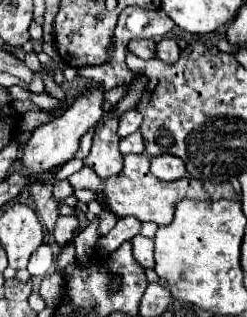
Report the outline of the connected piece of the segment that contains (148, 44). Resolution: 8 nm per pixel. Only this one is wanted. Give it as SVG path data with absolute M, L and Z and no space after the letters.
M133 39L129 45L127 45L127 49L133 53L133 55L137 55L137 57L141 57L141 59L153 59L155 57L155 41L153 39Z

